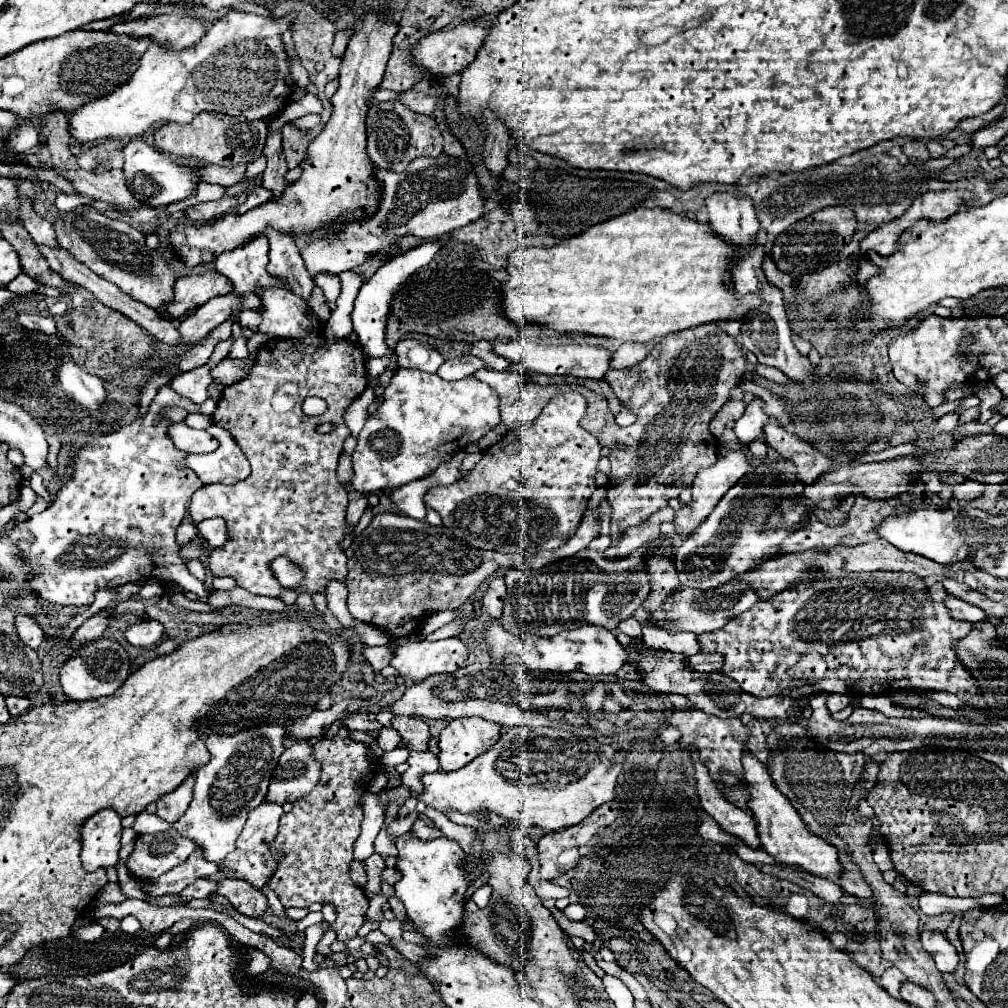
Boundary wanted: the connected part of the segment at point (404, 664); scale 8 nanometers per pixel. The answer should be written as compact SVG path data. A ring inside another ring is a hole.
M457 637L441 641L423 639L417 643L401 639L391 665L403 679L421 683L429 675L457 671L465 665L467 655L467 647Z

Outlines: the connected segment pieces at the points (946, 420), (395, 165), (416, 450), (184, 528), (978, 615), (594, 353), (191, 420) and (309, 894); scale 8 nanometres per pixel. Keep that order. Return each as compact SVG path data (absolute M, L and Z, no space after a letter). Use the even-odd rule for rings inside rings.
M949 413L949 415L943 415L943 417L935 419L935 427L931 431L931 437L939 435L939 433L945 433L945 431L953 431L957 427L957 419L959 419L957 413Z
M401 101L371 103L367 111L367 155L379 169L403 171L417 157L437 157L443 151L443 135L429 115L411 111Z
M399 367L385 389L383 405L369 415L365 427L359 433L359 441L353 453L353 487L359 493L377 493L387 487L401 487L409 481L431 475L439 463L447 461L455 451L467 443L477 441L483 433L499 423L499 397L497 393L475 375L459 381L445 381L439 375L431 375L419 369Z
M185 521L185 523L179 525L177 541L179 541L179 545L185 545L185 543L189 543L195 535L197 535L197 525L195 525L193 521Z
M947 597L945 605L949 607L951 611L951 617L953 619L961 619L961 621L971 621L971 623L977 623L977 621L985 621L985 611L971 605L971 603L965 603L961 599L955 599L955 597Z
M509 341L509 343L495 343L493 353L505 357L507 361L515 361L525 365L533 373L547 373L547 375L573 375L573 377L589 377L601 379L609 369L611 351L603 347L591 345L539 345L531 341Z
M201 413L185 417L185 423L187 423L189 427L195 427L195 429L209 429L209 427L213 425L213 423L211 423L211 417L209 417L209 415L201 415Z
M339 729L339 733L331 739L319 739L313 745L313 757L317 763L321 763L321 779L307 797L297 799L293 803L293 809L289 813L283 813L277 837L271 843L271 855L279 855L279 867L269 881L269 887L275 889L285 907L309 907L313 903L333 905L337 911L337 921L333 923L337 939L349 941L357 937L357 931L363 925L363 917L369 907L369 901L363 895L361 887L357 887L349 877L349 863L353 861L353 845L361 833L361 795L365 793L363 781L379 769L379 761L369 755L365 743L349 739L347 729Z

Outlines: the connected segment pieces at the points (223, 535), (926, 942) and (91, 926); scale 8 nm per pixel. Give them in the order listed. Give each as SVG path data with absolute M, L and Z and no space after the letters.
M211 517L199 523L199 533L207 541L209 547L221 547L227 541L227 527L221 517Z
M921 931L921 943L923 943L923 949L933 955L933 961L941 973L953 973L955 971L959 957L957 957L955 947L949 943L949 939L943 933Z
M91 921L87 925L83 925L79 931L77 931L77 937L83 939L83 941L97 941L101 935L103 935L103 927L97 923L97 921Z

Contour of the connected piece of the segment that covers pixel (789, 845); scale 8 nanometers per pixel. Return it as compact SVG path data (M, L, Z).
M747 753L743 755L743 769L745 769L745 779L751 791L749 809L753 811L757 819L757 833L761 839L761 847L769 855L773 855L775 861L797 867L809 875L817 875L825 879L839 879L839 871L843 871L843 865L839 863L839 851L827 841L823 841L821 837L805 829L805 823L801 821L799 813L791 807L789 799L773 785L765 765L755 755Z

